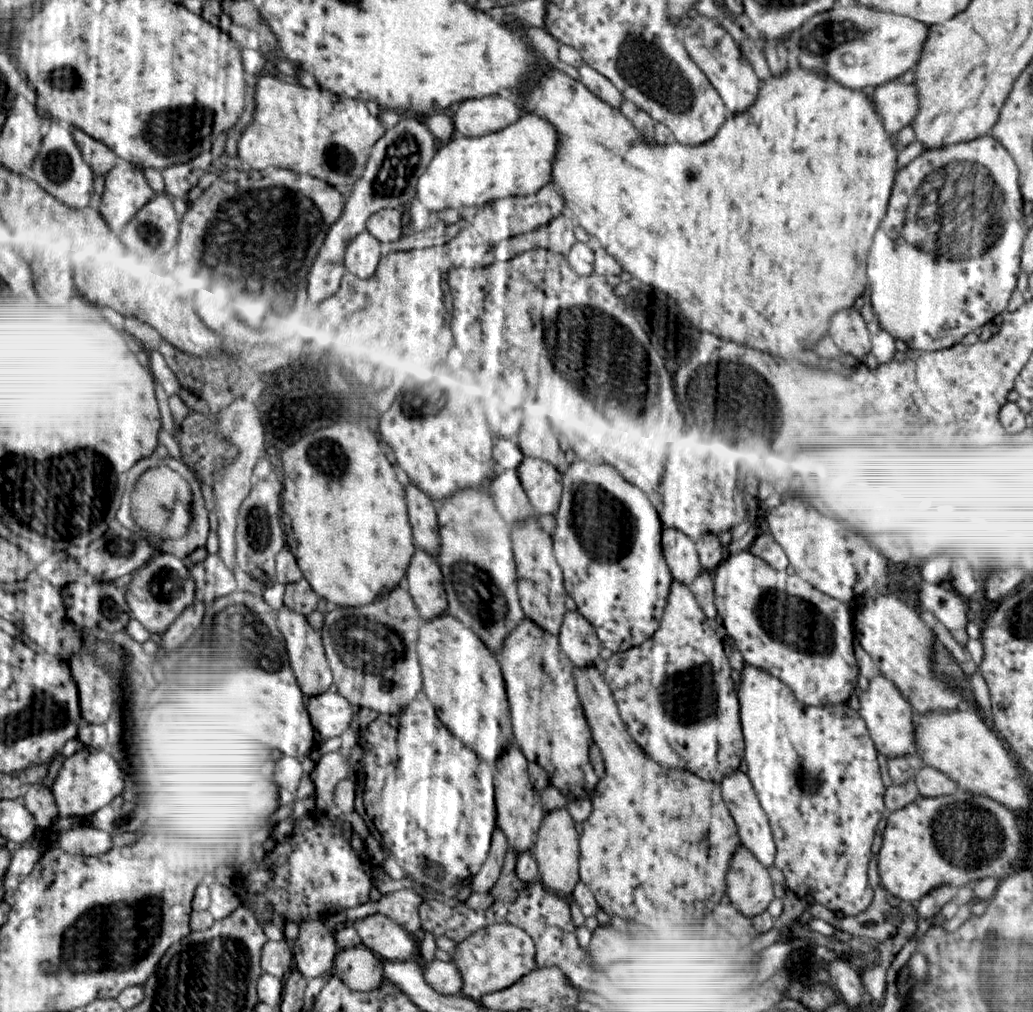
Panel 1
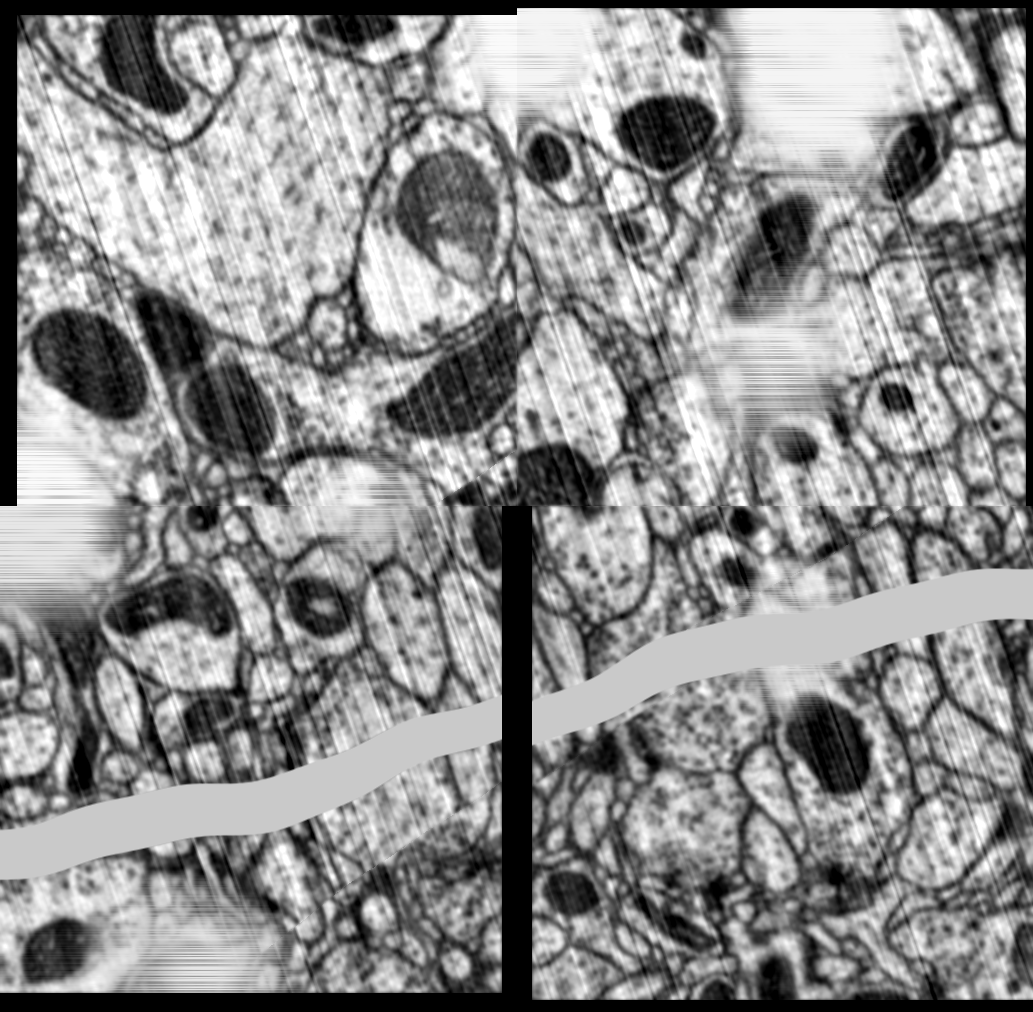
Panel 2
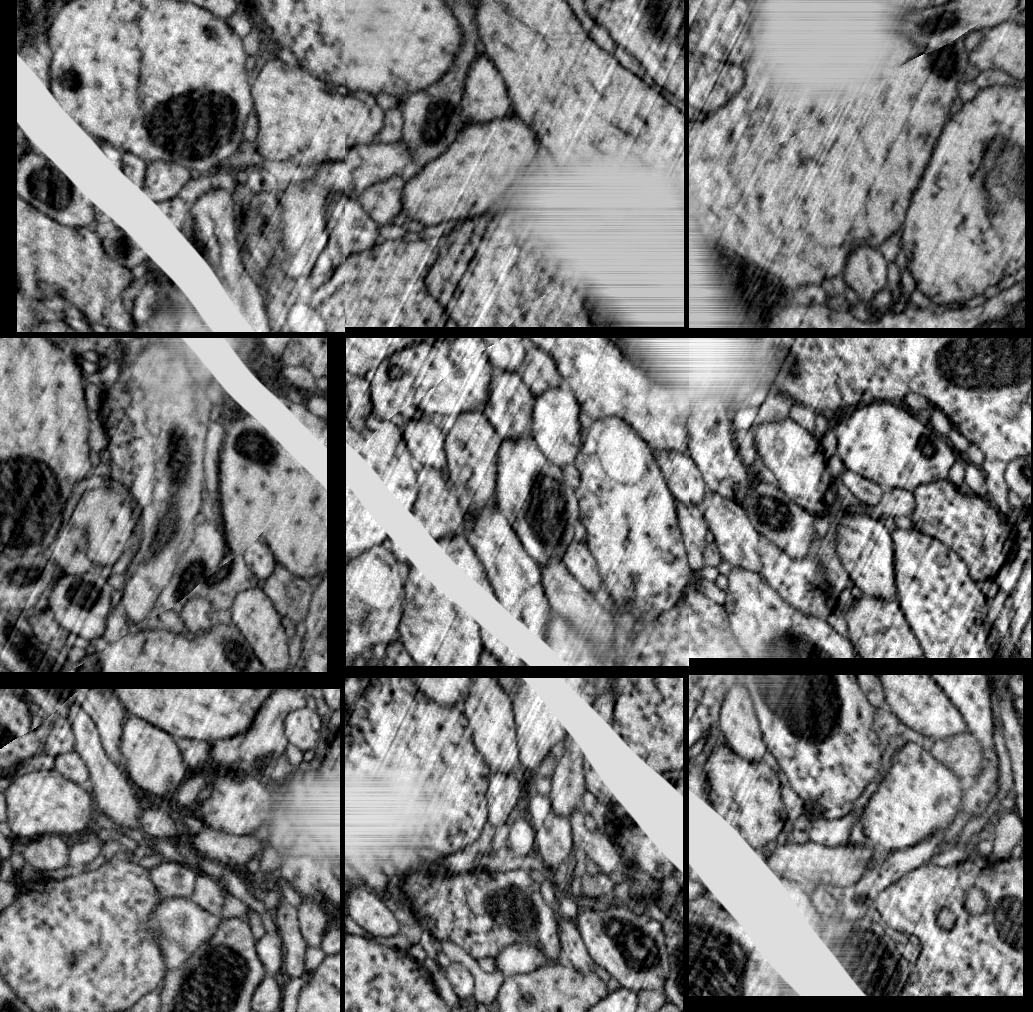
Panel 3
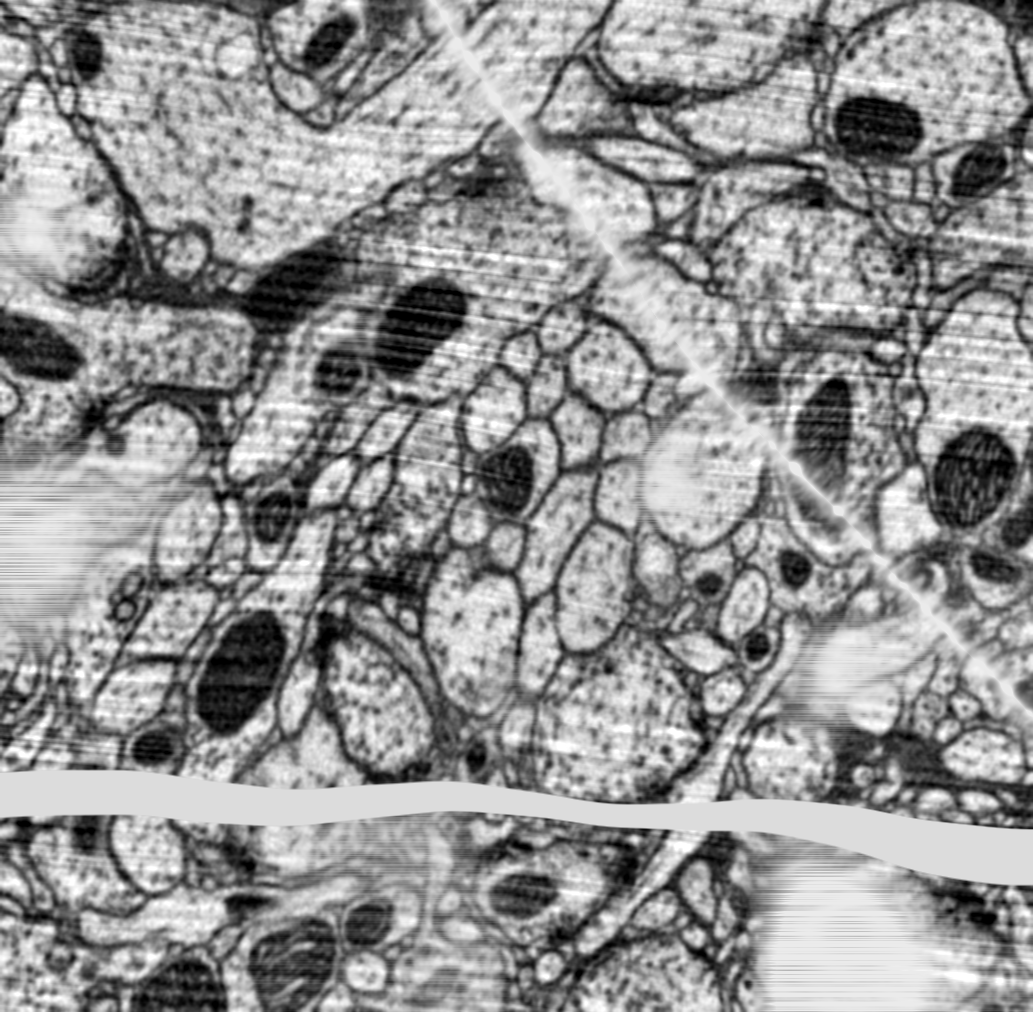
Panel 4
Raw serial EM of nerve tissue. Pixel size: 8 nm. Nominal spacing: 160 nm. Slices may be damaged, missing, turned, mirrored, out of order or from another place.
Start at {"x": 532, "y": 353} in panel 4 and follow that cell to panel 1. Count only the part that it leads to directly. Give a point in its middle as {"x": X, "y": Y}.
{"x": 532, "y": 436}

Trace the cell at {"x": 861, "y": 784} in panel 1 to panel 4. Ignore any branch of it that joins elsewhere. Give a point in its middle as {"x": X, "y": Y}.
{"x": 232, "y": 699}

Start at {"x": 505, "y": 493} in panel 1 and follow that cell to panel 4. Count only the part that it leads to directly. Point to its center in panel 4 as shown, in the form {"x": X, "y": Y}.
{"x": 547, "y": 388}

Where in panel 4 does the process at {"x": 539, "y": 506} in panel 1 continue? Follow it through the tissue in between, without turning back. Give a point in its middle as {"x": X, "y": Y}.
{"x": 489, "y": 417}

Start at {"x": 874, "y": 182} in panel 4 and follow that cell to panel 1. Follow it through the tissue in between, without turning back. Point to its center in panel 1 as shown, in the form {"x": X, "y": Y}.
{"x": 126, "y": 195}

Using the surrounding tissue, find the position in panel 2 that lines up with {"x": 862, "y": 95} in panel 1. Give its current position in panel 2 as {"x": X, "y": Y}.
{"x": 345, "y": 84}

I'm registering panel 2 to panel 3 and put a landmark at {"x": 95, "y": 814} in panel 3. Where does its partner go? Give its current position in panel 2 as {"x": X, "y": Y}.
{"x": 61, "y": 759}

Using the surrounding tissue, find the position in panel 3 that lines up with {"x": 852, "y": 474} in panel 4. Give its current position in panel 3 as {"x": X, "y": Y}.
{"x": 143, "y": 492}

